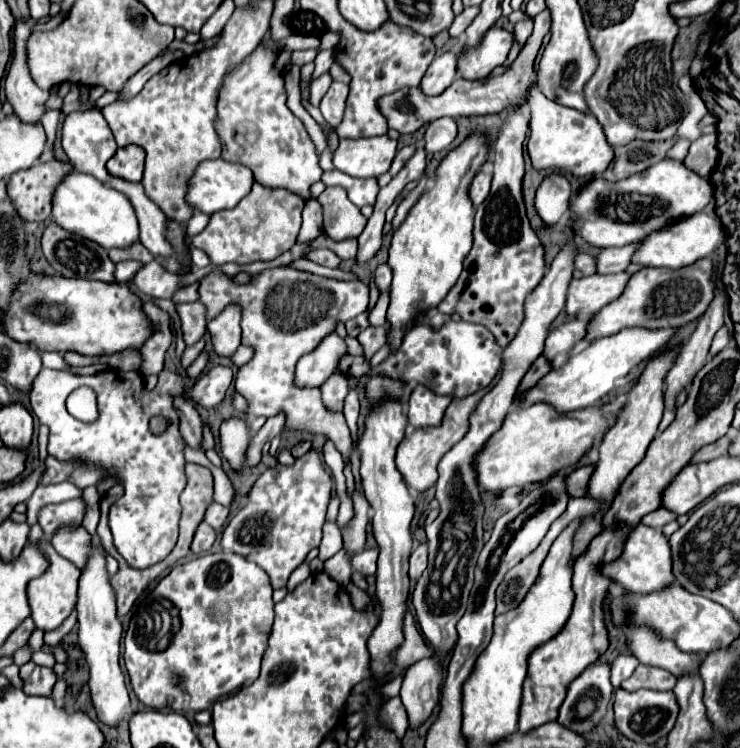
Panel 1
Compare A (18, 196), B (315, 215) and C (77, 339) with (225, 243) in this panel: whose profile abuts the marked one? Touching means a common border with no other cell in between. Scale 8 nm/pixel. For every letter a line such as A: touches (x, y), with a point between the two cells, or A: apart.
A: apart
B: touches (301, 221)
C: apart

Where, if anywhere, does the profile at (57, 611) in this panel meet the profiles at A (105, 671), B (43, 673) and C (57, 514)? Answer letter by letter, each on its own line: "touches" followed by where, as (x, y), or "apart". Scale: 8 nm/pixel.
A: touches (77, 588)
B: apart
C: touches (42, 531)

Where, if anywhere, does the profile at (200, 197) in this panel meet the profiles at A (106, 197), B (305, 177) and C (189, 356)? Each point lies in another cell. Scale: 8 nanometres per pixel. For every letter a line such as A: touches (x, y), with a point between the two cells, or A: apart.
A: apart
B: touches (242, 164)
C: apart

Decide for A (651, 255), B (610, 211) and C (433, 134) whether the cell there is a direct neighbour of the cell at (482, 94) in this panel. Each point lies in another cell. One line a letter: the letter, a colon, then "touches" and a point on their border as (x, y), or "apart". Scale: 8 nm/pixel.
A: apart
B: apart
C: touches (439, 118)

